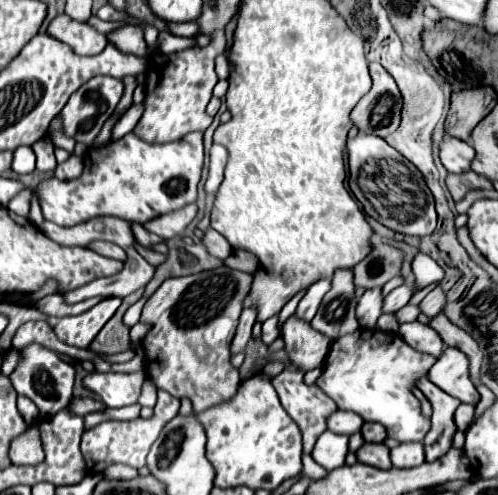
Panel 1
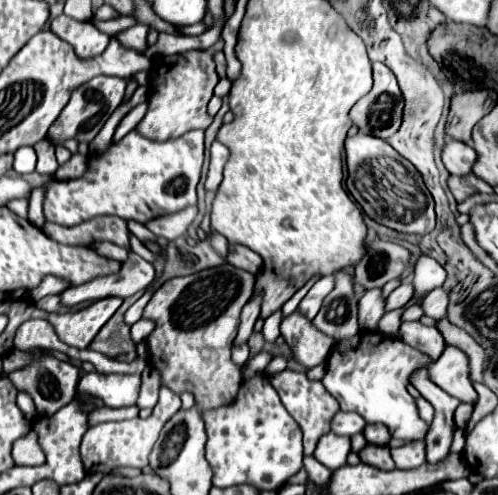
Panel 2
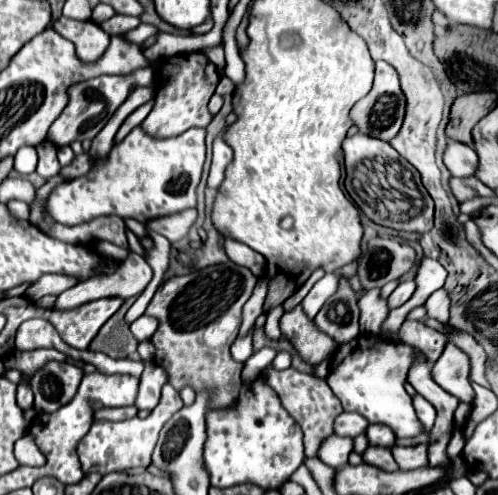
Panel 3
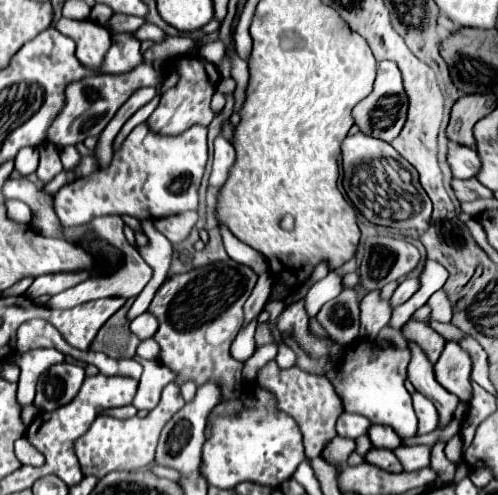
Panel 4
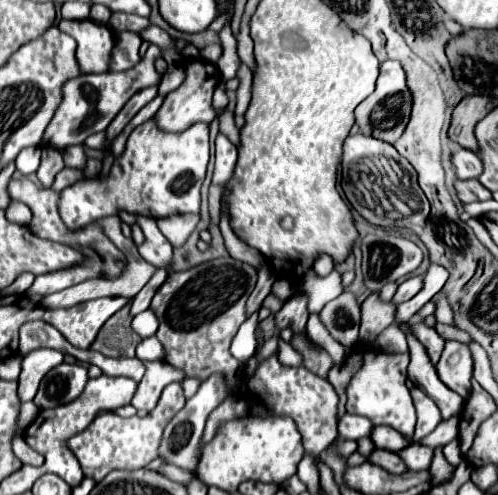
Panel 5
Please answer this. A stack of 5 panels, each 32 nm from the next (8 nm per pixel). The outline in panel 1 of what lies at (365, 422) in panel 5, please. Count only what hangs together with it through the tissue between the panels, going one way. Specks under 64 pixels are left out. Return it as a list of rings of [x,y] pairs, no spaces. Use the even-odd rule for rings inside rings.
[[[336,410],[328,418],[328,430],[334,434],[356,434],[364,426],[364,420],[356,412],[346,412],[346,410]]]

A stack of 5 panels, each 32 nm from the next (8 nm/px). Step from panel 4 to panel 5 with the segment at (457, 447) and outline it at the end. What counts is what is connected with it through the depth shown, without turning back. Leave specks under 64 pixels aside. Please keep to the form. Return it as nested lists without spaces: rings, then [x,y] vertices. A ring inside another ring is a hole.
[[[452,440],[450,444],[444,446],[444,458],[446,458],[452,466],[456,466],[456,464],[462,460],[462,454],[460,454],[460,442],[458,442],[458,440]]]

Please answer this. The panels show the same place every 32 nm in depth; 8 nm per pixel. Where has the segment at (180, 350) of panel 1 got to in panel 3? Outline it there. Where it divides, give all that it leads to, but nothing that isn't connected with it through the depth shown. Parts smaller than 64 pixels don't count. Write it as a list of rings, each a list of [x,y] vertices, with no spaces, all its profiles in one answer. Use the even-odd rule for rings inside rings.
[[[228,260],[218,266],[208,266],[184,276],[168,278],[156,290],[152,302],[146,308],[146,314],[158,320],[158,330],[152,336],[152,342],[156,344],[154,362],[170,374],[170,384],[176,390],[182,390],[186,384],[194,386],[196,392],[200,392],[200,388],[216,388],[216,404],[212,404],[212,408],[220,408],[220,404],[228,404],[228,400],[238,398],[242,388],[242,364],[230,356],[230,346],[236,340],[242,324],[242,306],[250,298],[256,282],[258,278],[248,268]]]

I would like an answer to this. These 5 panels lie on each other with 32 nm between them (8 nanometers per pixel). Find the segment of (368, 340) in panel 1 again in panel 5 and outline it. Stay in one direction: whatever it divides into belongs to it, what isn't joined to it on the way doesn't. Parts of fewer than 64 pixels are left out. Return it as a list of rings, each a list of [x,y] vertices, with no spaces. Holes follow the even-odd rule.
[[[376,350],[364,352],[364,366],[348,384],[348,414],[366,416],[374,422],[374,426],[392,426],[406,438],[412,436],[416,426],[416,410],[412,404],[412,396],[406,386],[406,368],[408,368],[408,354],[386,354]]]

